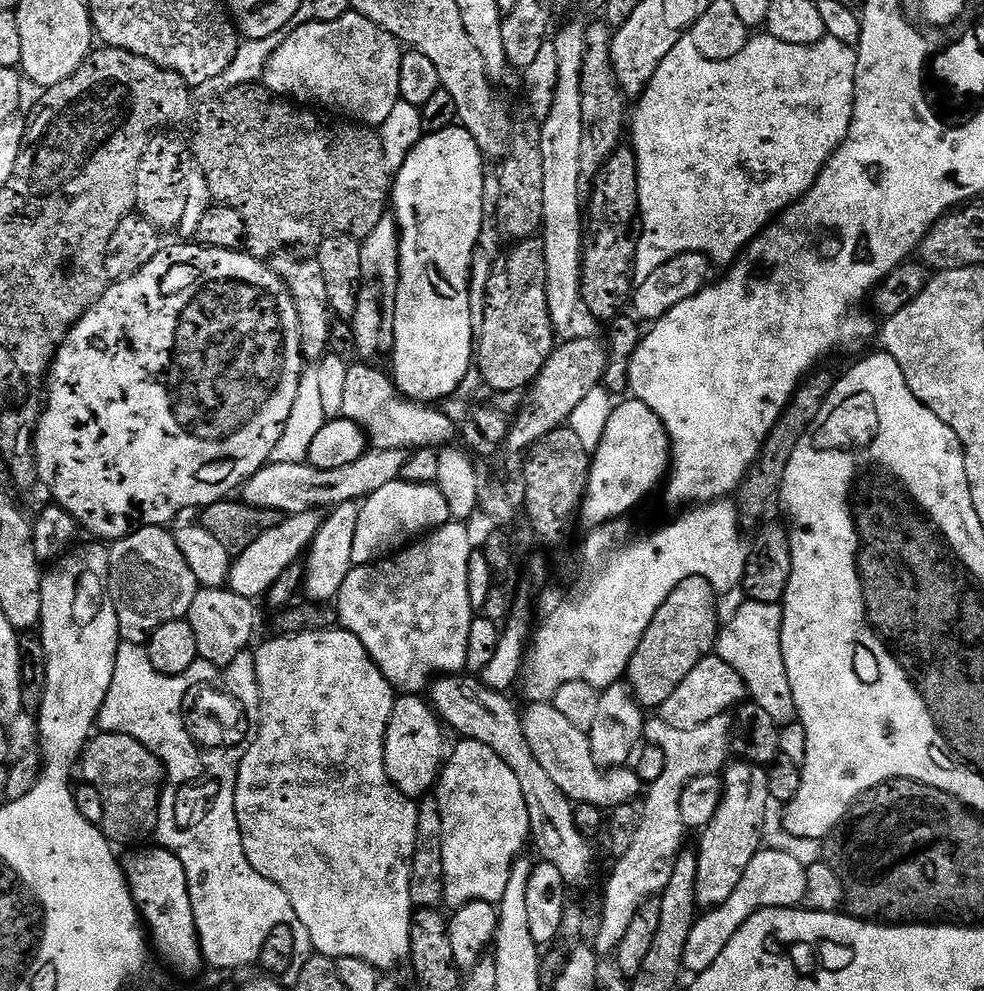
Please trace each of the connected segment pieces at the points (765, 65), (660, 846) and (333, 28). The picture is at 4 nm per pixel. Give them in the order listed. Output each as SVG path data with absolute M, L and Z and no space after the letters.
M761 34L753 35L748 44L734 58L711 60L698 54L698 46L690 38L685 38L662 58L662 66L654 74L646 90L638 97L640 104L636 113L630 116L630 147L636 154L638 166L638 198L640 199L640 241L636 251L636 263L632 265L632 275L637 281L650 278L658 266L670 262L687 252L701 252L713 265L731 266L740 257L754 237L760 235L780 213L796 204L808 193L826 162L838 150L850 130L854 114L854 86L856 85L856 48L839 35L825 34L817 44L791 44L778 38Z
M722 715L702 722L702 726L694 726L694 730L677 730L666 726L664 720L653 718L645 723L644 740L657 744L666 754L666 770L662 770L662 778L651 781L649 788L652 789L642 800L638 834L630 850L615 861L612 877L604 888L604 913L600 916L600 929L594 943L595 951L600 954L615 953L618 942L622 942L626 930L630 930L634 914L638 914L647 900L659 897L666 890L670 874L674 874L674 862L686 848L686 825L680 809L684 787L695 776L719 773L729 763L728 747L731 749L734 744L734 724L727 715Z
M347 12L338 22L309 21L281 41L267 63L263 85L278 96L315 106L349 122L379 126L400 101L401 41L365 16Z

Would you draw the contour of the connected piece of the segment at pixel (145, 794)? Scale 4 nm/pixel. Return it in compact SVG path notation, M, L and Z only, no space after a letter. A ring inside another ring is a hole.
M100 732L89 739L78 768L79 771L84 771L83 783L94 786L98 794L102 794L102 802L106 802L102 827L105 836L112 841L113 845L140 846L155 837L160 817L160 793L164 791L166 783L164 763L156 757L156 753L126 734Z

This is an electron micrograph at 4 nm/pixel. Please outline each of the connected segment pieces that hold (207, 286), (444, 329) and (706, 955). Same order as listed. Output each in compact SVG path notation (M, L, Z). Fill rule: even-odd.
M191 242L192 244L172 244L161 247L158 254L154 254L154 258L150 258L150 262L146 262L146 266L142 266L142 270L138 270L138 274L134 274L125 280L117 280L109 283L108 289L102 294L102 298L98 303L84 315L83 318L76 323L68 332L68 336L64 339L64 345L56 351L56 358L52 362L50 369L50 379L46 384L46 407L40 413L40 423L36 426L36 438L34 447L36 450L36 474L39 483L45 484L52 491L52 496L59 507L64 508L76 520L77 525L81 529L84 528L89 532L89 537L95 538L100 542L115 542L126 538L139 525L141 528L155 528L157 526L171 525L171 520L175 518L179 512L184 512L187 508L196 508L195 510L203 510L210 504L216 504L219 500L231 497L232 491L239 489L247 484L250 477L258 474L258 470L263 468L265 464L273 459L276 447L278 446L278 438L282 438L282 430L286 426L286 422L290 418L290 410L294 410L294 398L298 398L298 386L300 380L306 371L306 361L302 354L302 334L298 330L298 310L294 306L294 298L290 294L290 290L285 286L280 275L274 271L263 259L257 258L247 251L237 250L218 250L217 248L205 248L199 242Z
M453 126L442 130L425 134L420 137L420 141L410 150L406 162L394 173L392 182L392 194L390 197L390 212L396 218L396 226L400 238L400 281L396 283L394 299L396 305L390 310L390 323L392 326L392 370L390 376L395 381L397 391L407 400L413 400L417 404L425 406L435 405L435 400L444 400L447 396L452 396L460 388L460 383L468 376L468 368L474 364L474 329L472 327L472 311L470 310L470 294L472 293L470 281L472 278L472 260L478 251L476 243L480 240L480 235L484 232L484 164L486 158L480 153L478 142L465 128Z
M761 847L754 854L750 866L746 866L746 874L742 874L742 882L738 882L734 894L722 902L722 906L709 908L697 919L694 930L690 930L690 938L686 941L684 955L685 969L692 974L705 972L714 966L714 958L726 950L726 942L744 928L746 918L755 912L765 910L792 910L804 904L808 869L805 861L800 861L792 852L783 852L780 848Z

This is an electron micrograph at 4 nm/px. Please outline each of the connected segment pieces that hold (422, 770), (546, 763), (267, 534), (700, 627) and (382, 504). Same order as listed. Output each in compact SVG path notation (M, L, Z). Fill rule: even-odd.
M404 694L396 701L384 739L384 765L390 782L411 800L419 801L435 789L446 763L442 721L423 695Z
M532 702L527 706L529 708L525 707L522 712L526 742L530 742L534 758L542 762L546 774L554 778L558 790L562 790L569 800L576 804L593 804L601 810L611 810L620 804L633 803L641 795L642 781L635 771L628 766L605 770L592 752L589 733L574 726L574 722L570 722L552 703Z
M306 512L288 516L264 531L254 542L250 542L250 546L246 546L246 550L239 552L233 559L227 587L250 601L255 601L256 596L267 597L274 584L282 578L283 572L307 553L310 547L308 519L310 516Z
M701 576L686 578L686 582L678 582L674 590L670 590L670 598L658 606L650 626L646 626L646 634L642 634L642 642L632 655L628 664L626 684L635 700L645 709L658 710L674 690L702 662L713 655L717 636L722 627L722 617L716 613L718 593L712 584Z
M403 478L391 482L382 490L374 491L360 504L352 563L371 564L374 560L387 558L451 520L450 506L446 506L446 498L442 498L442 490L435 484L411 484Z

